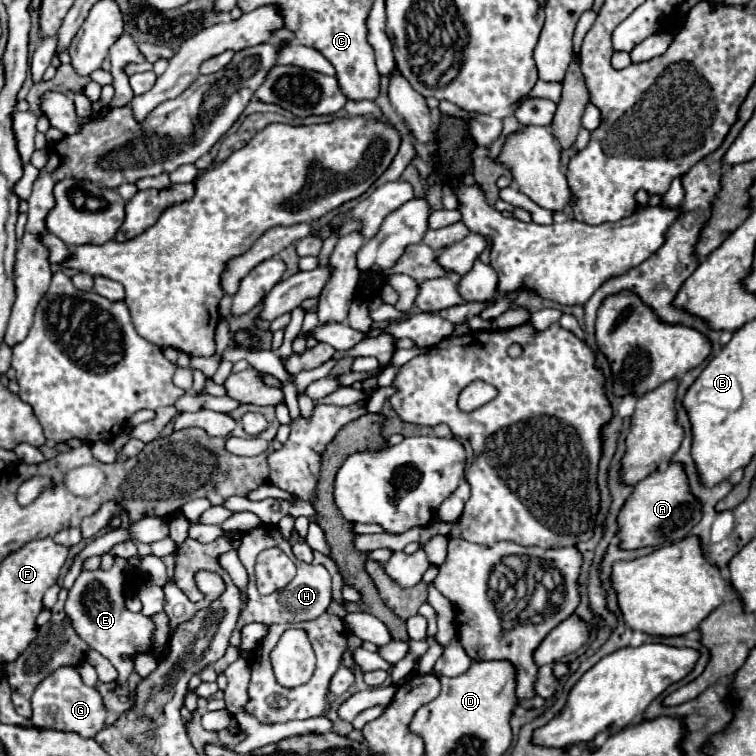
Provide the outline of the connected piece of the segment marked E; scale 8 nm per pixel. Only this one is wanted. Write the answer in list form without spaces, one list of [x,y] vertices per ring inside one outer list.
[[[114,557],[114,565],[108,571],[82,571],[76,579],[74,587],[68,591],[68,599],[64,611],[74,627],[74,631],[88,643],[88,647],[102,653],[112,661],[116,671],[120,673],[120,681],[124,683],[128,675],[134,671],[132,655],[138,651],[150,651],[150,637],[154,623],[150,617],[142,613],[132,613],[124,607],[124,589],[120,583],[128,579],[130,567],[122,557]]]

